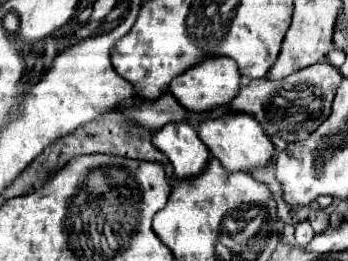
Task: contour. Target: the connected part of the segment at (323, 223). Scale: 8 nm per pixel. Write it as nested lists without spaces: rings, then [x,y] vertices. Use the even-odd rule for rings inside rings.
[[[313,209],[309,213],[307,221],[311,223],[311,227],[313,227],[315,233],[321,233],[321,231],[325,231],[325,227],[329,227],[329,215],[323,209]]]

